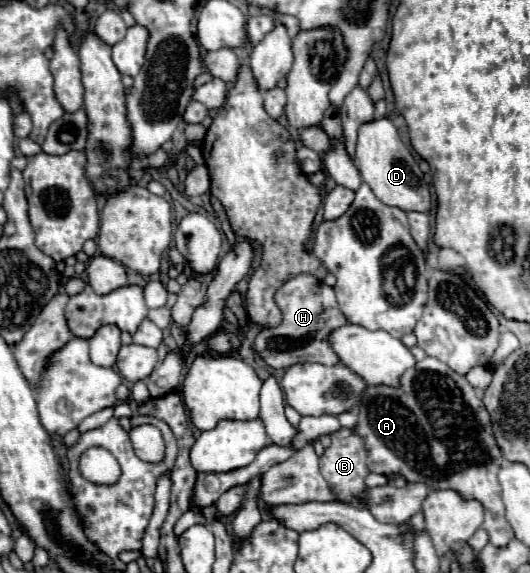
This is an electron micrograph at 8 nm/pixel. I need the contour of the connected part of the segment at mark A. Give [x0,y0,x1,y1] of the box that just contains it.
[353,357,513,547]

